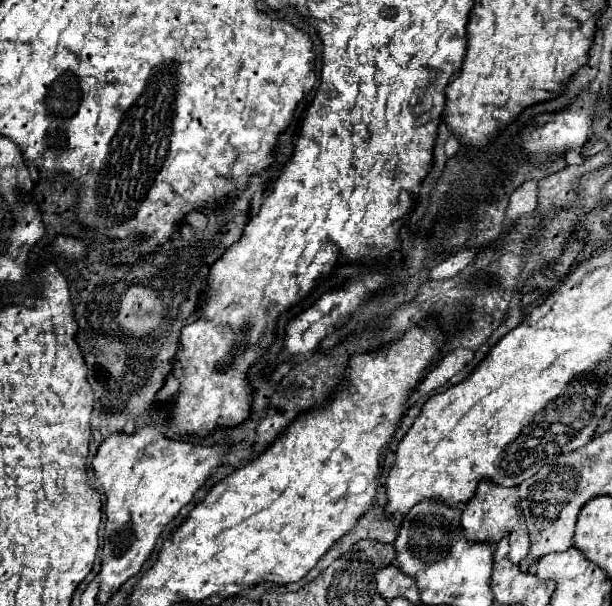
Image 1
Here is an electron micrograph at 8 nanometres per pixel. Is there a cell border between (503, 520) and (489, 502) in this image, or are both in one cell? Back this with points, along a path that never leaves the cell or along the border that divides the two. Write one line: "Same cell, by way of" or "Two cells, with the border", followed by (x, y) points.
Same cell, by way of (496, 511)

